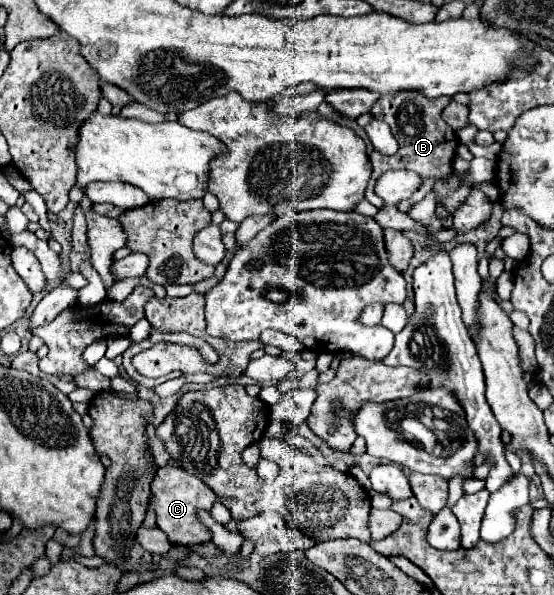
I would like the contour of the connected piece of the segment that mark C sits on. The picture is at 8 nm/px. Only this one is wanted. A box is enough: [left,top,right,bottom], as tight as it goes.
[150,466,216,546]

